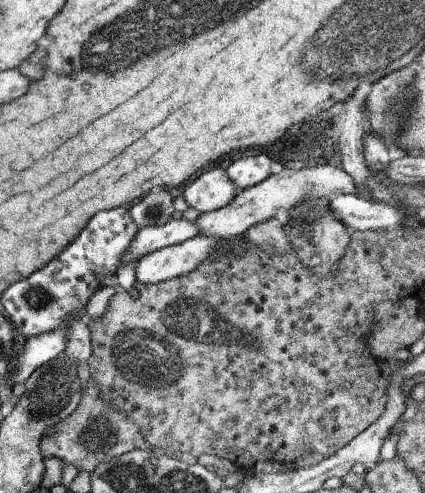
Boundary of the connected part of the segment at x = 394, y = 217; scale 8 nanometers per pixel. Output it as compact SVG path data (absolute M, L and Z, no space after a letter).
M341 194L329 201L329 209L348 231L387 230L405 221L405 213L381 202L371 202L356 194Z

